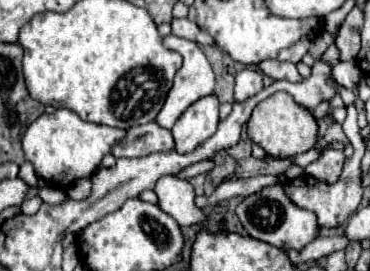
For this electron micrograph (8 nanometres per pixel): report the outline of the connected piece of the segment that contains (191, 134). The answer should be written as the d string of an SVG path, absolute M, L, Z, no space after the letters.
M212 93L194 101L194 105L190 105L186 113L182 113L182 117L172 127L178 153L194 151L196 145L200 145L202 141L206 141L216 133L220 123L218 109L220 109L220 101Z

